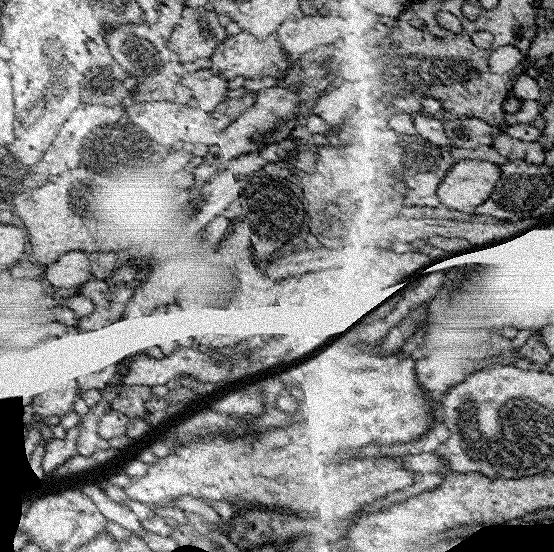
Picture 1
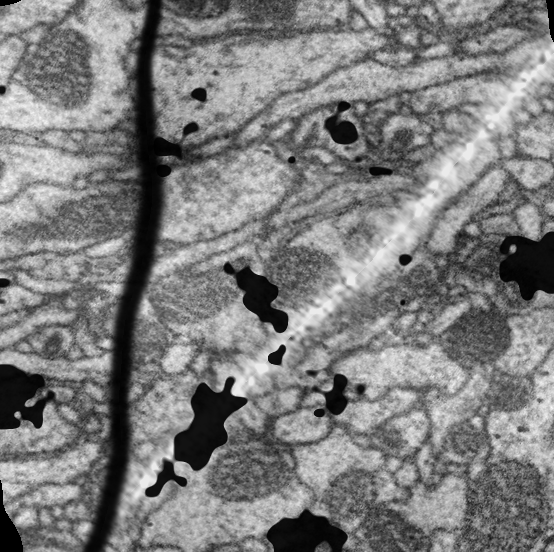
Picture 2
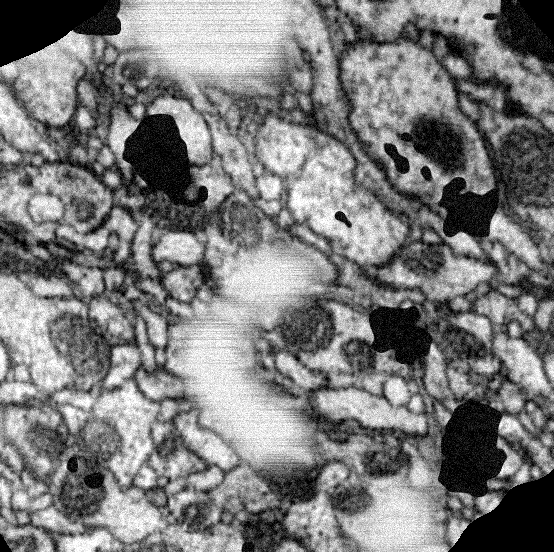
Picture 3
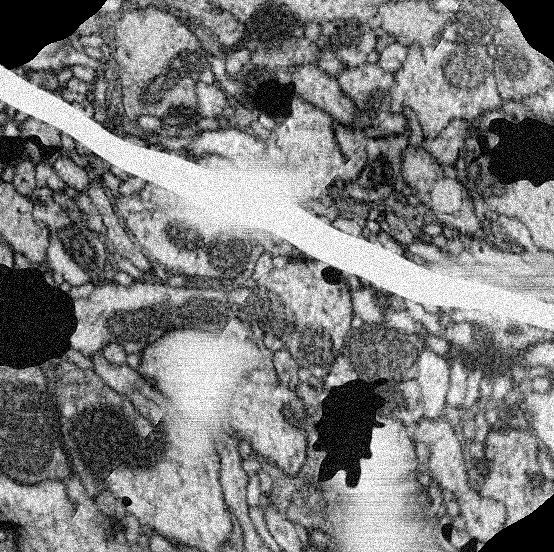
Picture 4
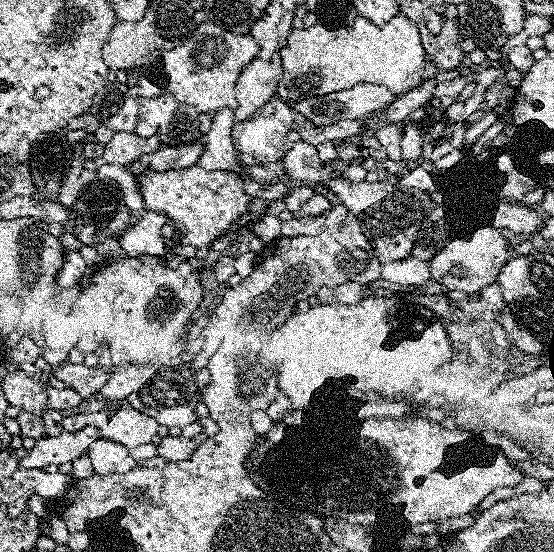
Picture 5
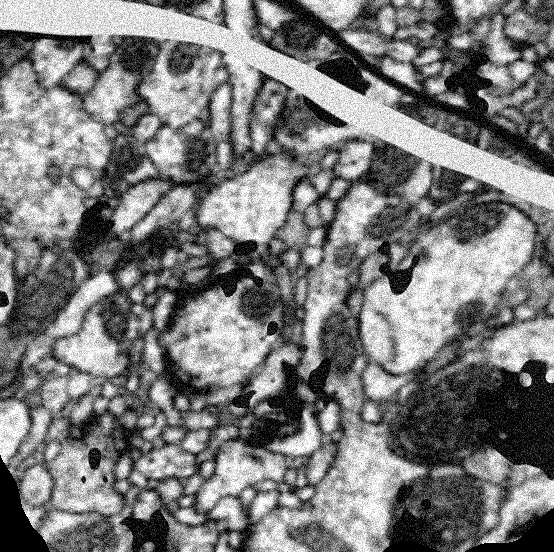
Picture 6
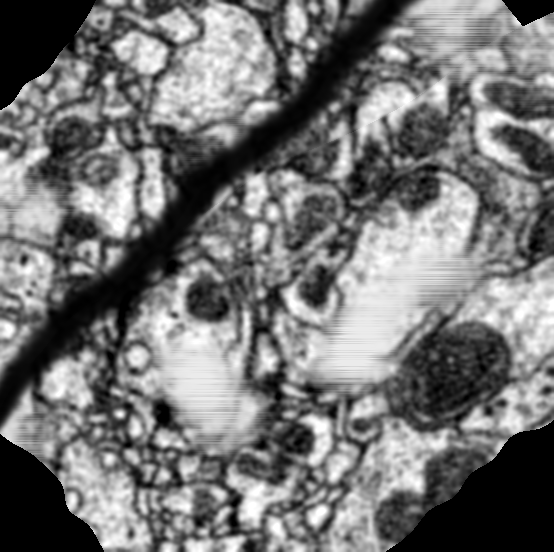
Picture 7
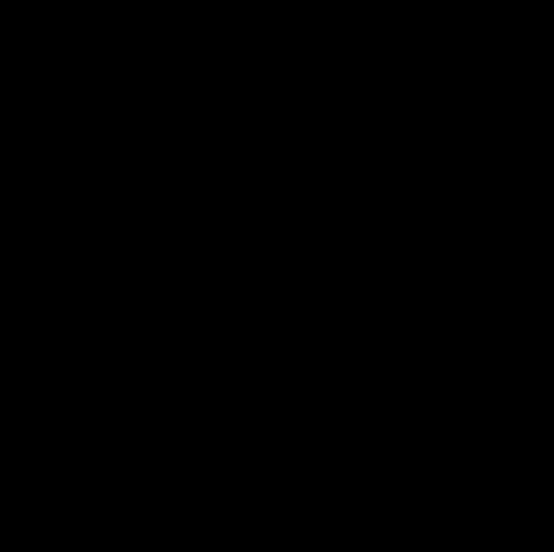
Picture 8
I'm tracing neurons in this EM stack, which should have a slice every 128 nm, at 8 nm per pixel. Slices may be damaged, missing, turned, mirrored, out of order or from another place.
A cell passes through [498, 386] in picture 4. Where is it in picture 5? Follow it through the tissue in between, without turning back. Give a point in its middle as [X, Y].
[515, 182]

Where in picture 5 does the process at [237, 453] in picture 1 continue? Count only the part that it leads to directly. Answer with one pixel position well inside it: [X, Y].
[398, 473]

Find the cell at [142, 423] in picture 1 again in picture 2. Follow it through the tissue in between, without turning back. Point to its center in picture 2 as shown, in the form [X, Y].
[454, 121]

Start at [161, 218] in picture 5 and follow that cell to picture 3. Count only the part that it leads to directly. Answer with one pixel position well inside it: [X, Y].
[371, 412]

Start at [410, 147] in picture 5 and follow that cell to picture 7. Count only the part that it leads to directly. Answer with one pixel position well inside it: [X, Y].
[298, 68]

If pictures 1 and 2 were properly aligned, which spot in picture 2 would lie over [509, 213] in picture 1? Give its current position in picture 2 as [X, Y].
[111, 293]

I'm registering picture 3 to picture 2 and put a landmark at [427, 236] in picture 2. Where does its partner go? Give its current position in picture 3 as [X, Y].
[364, 406]

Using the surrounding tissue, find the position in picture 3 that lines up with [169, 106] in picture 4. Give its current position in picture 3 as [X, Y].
[373, 451]

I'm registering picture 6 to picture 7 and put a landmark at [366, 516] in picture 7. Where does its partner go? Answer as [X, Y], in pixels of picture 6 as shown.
[340, 524]

